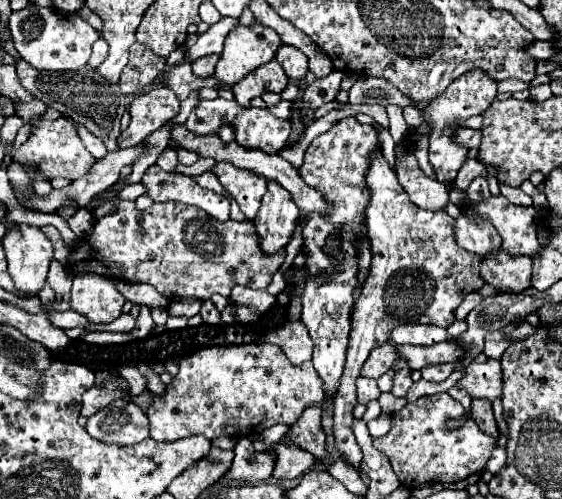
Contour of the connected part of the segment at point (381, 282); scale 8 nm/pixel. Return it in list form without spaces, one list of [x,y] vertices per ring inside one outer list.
[[[383,154],[373,156],[367,172],[367,186],[371,190],[371,200],[367,208],[367,236],[371,242],[371,268],[367,280],[361,286],[359,300],[351,314],[351,338],[347,350],[345,370],[337,394],[333,398],[335,424],[333,436],[339,454],[355,468],[361,466],[363,452],[351,430],[355,416],[353,408],[357,404],[357,378],[369,352],[385,342],[389,342],[391,330],[401,324],[435,324],[451,326],[455,322],[453,312],[465,298],[465,294],[475,292],[485,284],[479,274],[483,258],[461,250],[455,240],[455,218],[449,214],[433,214],[413,206],[409,194],[401,190],[395,172],[389,168]]]

